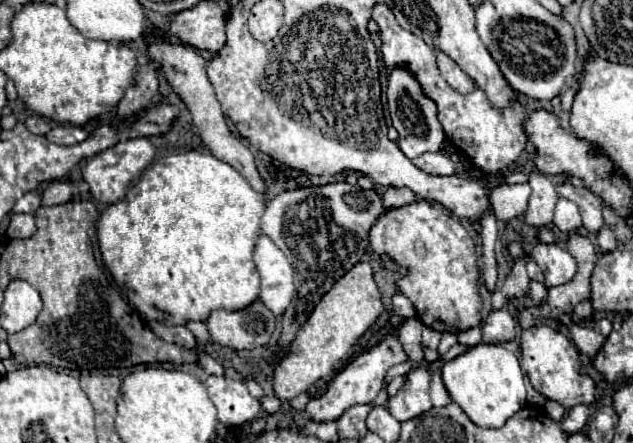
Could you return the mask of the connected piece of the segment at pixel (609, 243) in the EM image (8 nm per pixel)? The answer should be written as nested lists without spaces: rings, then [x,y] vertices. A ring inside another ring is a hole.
[[[604,225],[600,231],[598,231],[598,245],[602,251],[612,251],[616,247],[616,237],[614,237],[614,231]]]

